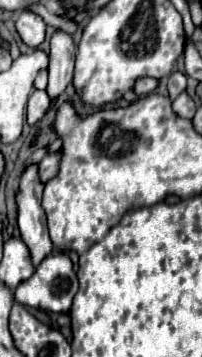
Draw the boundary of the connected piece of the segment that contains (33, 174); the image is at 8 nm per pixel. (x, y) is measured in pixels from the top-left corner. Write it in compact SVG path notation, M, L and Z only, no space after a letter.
M38 163L24 167L16 185L18 229L32 253L32 263L38 265L52 253L52 243L46 227L46 213L42 211L44 183L38 179Z

